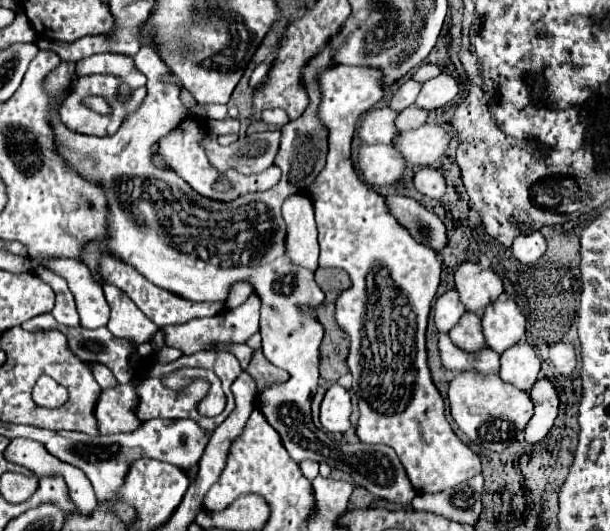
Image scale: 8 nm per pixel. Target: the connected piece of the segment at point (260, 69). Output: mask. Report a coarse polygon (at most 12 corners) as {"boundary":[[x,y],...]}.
{"boundary":[[264,61],[254,69],[250,87],[258,85],[270,71],[272,61]]}

